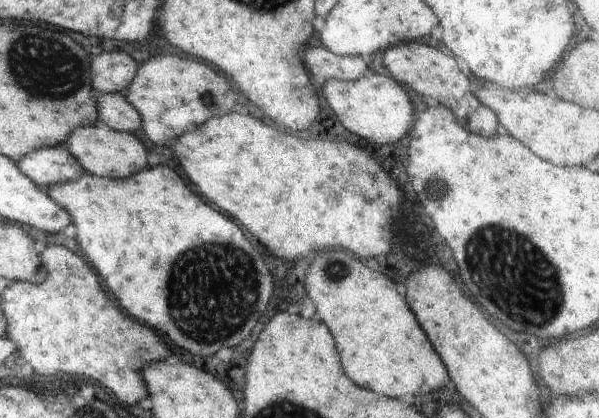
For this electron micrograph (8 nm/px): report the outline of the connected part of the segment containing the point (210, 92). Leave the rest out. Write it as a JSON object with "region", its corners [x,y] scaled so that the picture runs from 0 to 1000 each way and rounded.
{"region":[[[279,129],[255,134],[245,148],[232,153],[225,187],[209,215],[207,230],[235,275],[237,306],[244,321],[265,325],[262,335],[252,335],[255,344],[285,344],[306,311],[316,306],[316,297],[319,306],[332,301],[342,282],[349,282],[349,254],[352,273],[379,273],[396,244],[396,220],[389,215],[389,206],[382,215],[379,191],[356,172],[349,158]]]}

